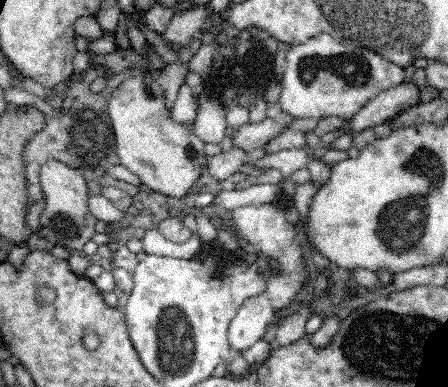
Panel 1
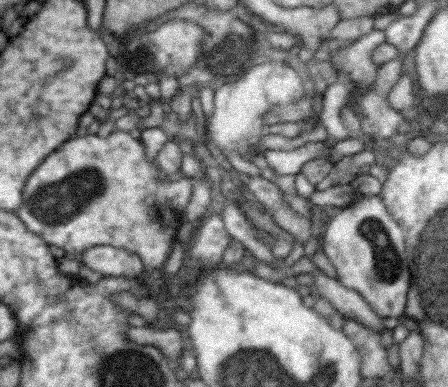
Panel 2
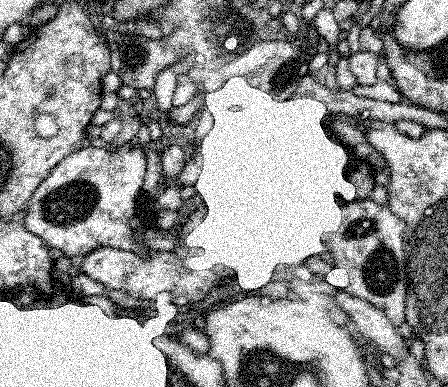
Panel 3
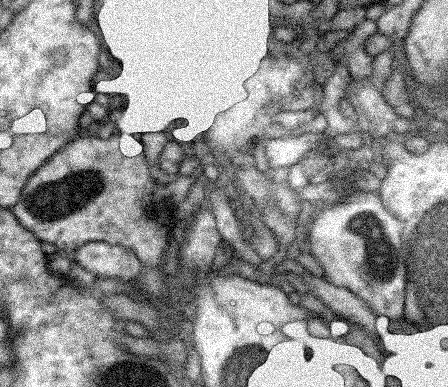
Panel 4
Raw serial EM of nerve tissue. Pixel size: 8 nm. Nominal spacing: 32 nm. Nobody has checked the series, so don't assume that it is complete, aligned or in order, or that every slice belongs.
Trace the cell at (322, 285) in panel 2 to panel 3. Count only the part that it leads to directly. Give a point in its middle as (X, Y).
(378, 333)

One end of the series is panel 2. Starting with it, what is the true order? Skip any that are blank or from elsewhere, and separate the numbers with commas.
2, 4, 1, 3

